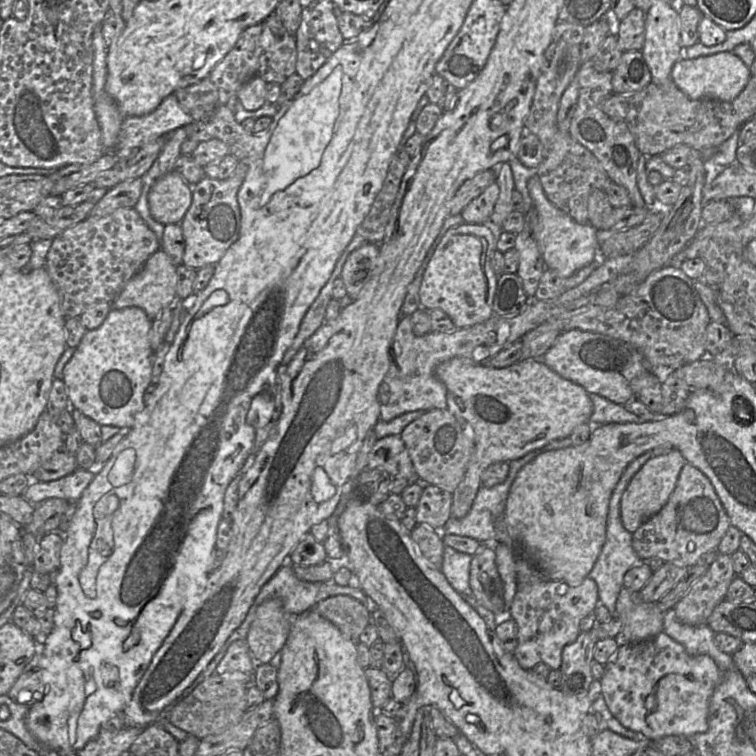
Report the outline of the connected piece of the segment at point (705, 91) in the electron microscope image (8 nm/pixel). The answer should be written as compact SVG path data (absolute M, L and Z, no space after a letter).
M719 52L708 56L687 58L683 56L672 68L671 78L689 98L733 101L746 87L751 72L748 66L733 52Z

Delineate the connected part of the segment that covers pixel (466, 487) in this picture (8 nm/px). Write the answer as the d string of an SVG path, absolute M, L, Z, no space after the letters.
M454 357L439 364L436 376L447 389L447 409L458 419L464 419L473 429L475 449L464 478L452 494L451 517L465 517L483 485L481 475L495 462L510 462L540 449L549 442L570 437L580 424L589 423L593 404L584 387L563 378L542 359L524 359L505 368L493 368L470 359Z

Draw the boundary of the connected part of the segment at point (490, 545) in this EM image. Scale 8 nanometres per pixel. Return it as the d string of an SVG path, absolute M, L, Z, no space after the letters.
M496 540L481 541L482 546L473 555L470 565L470 586L476 599L495 615L505 610L504 583L497 569L494 549L499 544Z

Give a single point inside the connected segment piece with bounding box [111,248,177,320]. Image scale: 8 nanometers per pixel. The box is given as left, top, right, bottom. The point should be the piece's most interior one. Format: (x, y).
(153, 288)

